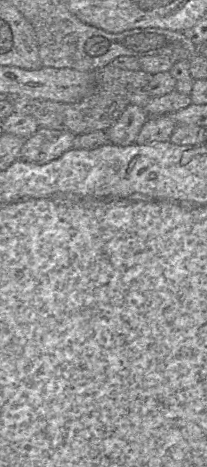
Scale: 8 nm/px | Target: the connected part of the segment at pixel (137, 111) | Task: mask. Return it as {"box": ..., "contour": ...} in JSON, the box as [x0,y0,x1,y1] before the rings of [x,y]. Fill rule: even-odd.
{"box":[106,104,149,146],"contour":[[[129,104],[119,119],[106,130],[109,143],[120,146],[134,144],[148,118],[149,116],[143,108]]]}

